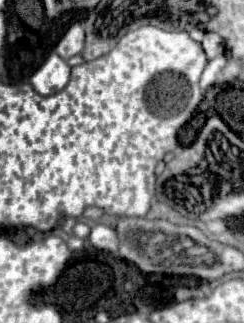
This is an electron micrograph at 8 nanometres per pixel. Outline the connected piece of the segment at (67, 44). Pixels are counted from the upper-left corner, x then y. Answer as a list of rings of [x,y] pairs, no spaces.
[[[75,22],[75,24],[69,26],[65,36],[59,40],[55,50],[63,60],[69,60],[71,56],[77,56],[77,54],[83,52],[83,42],[85,42],[85,32],[83,32],[81,24]]]

